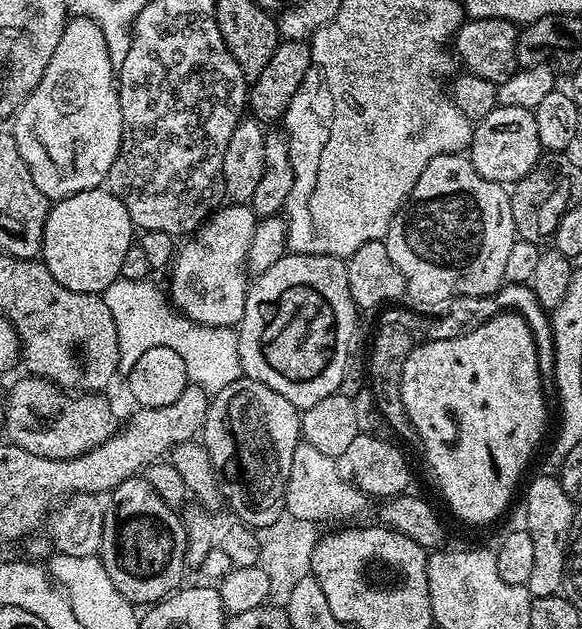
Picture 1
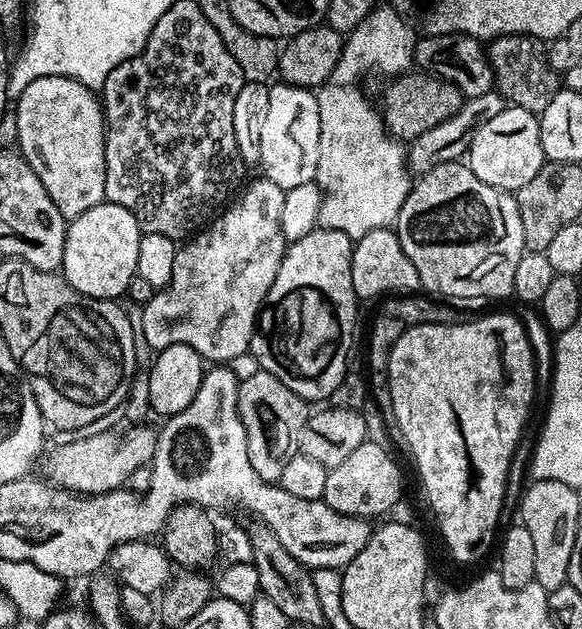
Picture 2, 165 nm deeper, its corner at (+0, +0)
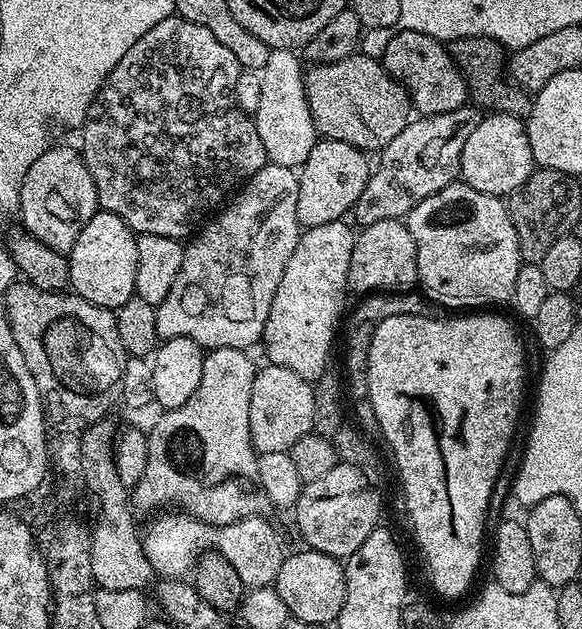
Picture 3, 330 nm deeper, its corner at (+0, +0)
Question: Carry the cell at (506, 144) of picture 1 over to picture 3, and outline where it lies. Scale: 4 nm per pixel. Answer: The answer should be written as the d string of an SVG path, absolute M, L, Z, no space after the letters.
M501 112L488 114L477 123L476 129L466 138L466 146L460 155L460 176L463 183L474 186L474 190L482 190L491 196L507 198L516 192L526 182L526 178L534 171L534 161L530 142L528 141L528 129L525 121L519 116L507 116Z

